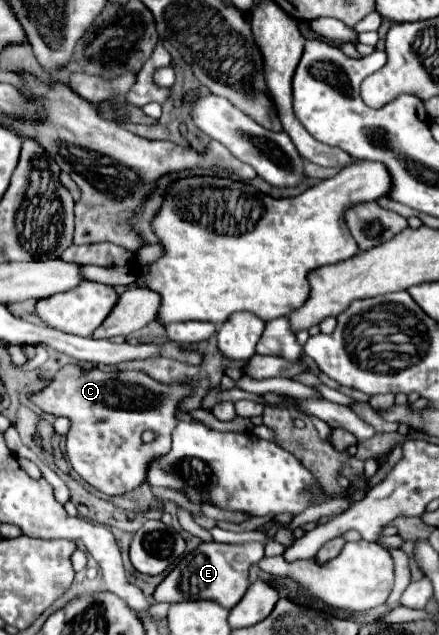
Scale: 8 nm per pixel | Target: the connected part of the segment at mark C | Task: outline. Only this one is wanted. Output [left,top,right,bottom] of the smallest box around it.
[32,365,188,495]

